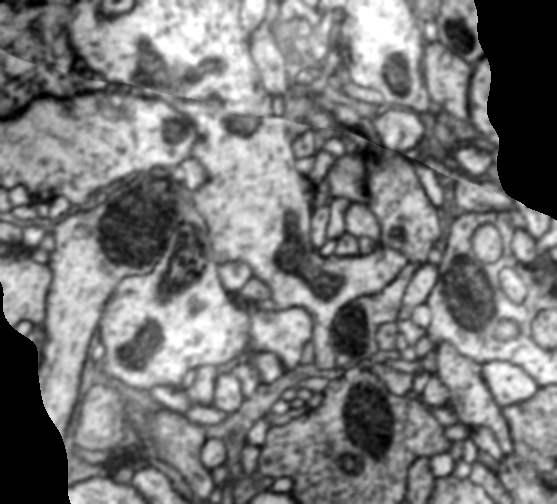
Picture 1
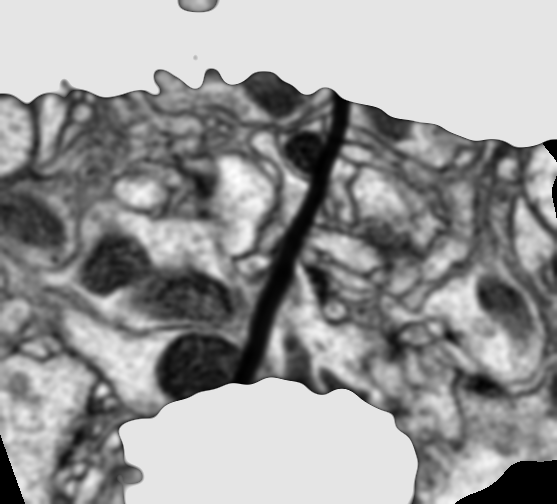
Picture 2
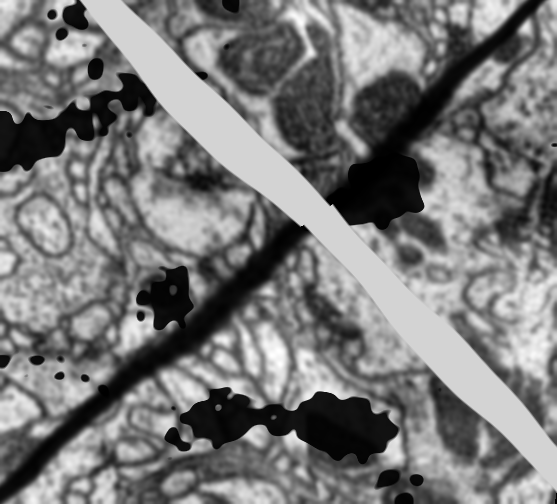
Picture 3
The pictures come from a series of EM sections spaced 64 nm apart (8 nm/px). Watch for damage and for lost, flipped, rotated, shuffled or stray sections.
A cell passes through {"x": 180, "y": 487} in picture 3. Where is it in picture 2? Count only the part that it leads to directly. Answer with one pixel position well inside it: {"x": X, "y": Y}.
{"x": 508, "y": 167}

